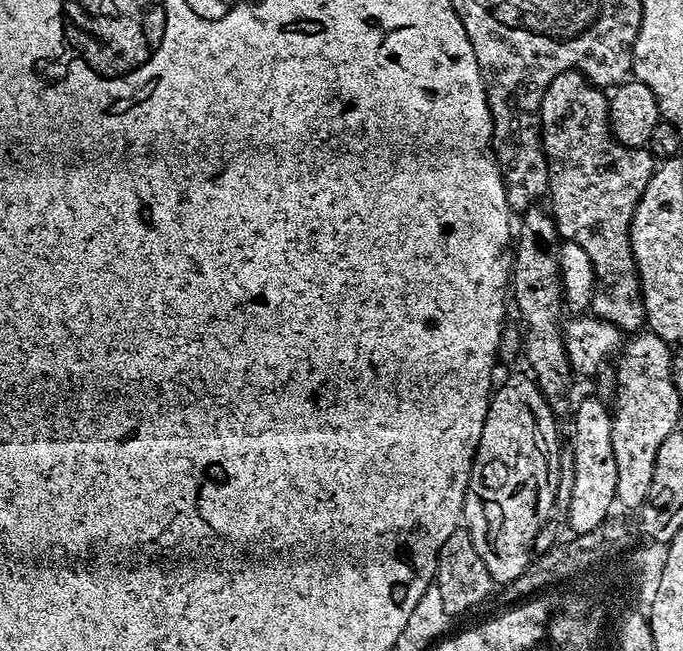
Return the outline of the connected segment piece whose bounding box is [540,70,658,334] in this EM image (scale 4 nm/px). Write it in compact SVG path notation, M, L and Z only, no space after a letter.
M575 70L571 72L563 72L558 74L558 78L554 78L554 82L550 82L550 86L546 86L546 94L542 98L542 106L540 107L540 143L545 152L546 162L549 166L549 184L547 199L552 199L550 211L552 220L556 223L556 230L561 241L569 240L575 242L578 246L582 246L582 250L586 250L586 254L590 258L590 266L594 266L594 298L592 299L591 315L598 320L604 320L610 326L619 328L621 333L635 334L645 327L644 319L644 299L640 293L640 279L638 278L638 270L634 262L634 250L630 246L630 226L634 218L634 210L638 206L638 202L642 198L642 190L646 190L646 182L650 182L652 175L656 173L658 161L647 147L631 148L630 146L622 146L622 142L618 142L612 133L612 127L608 121L608 96L605 89L596 87L591 84L582 73Z

